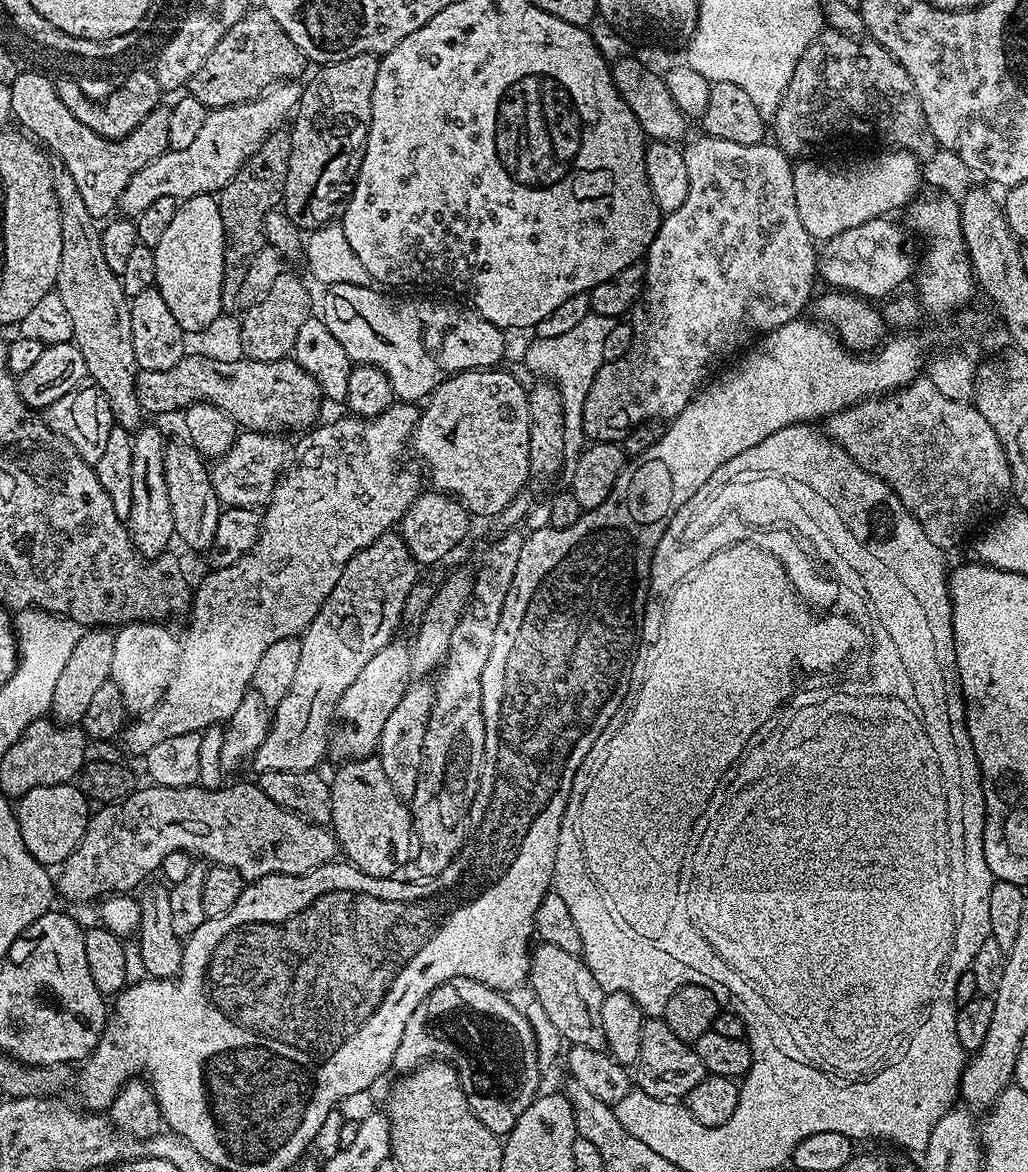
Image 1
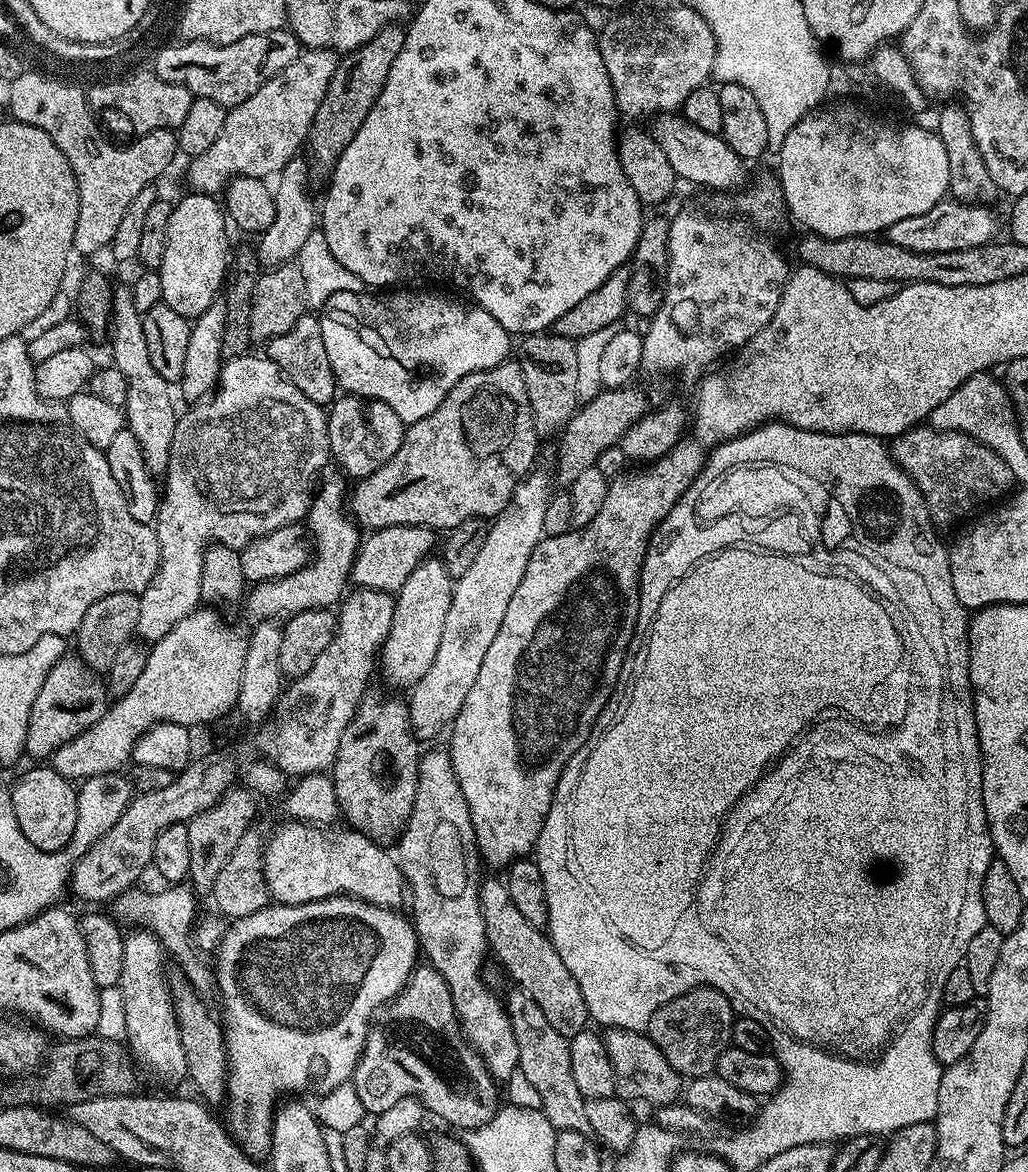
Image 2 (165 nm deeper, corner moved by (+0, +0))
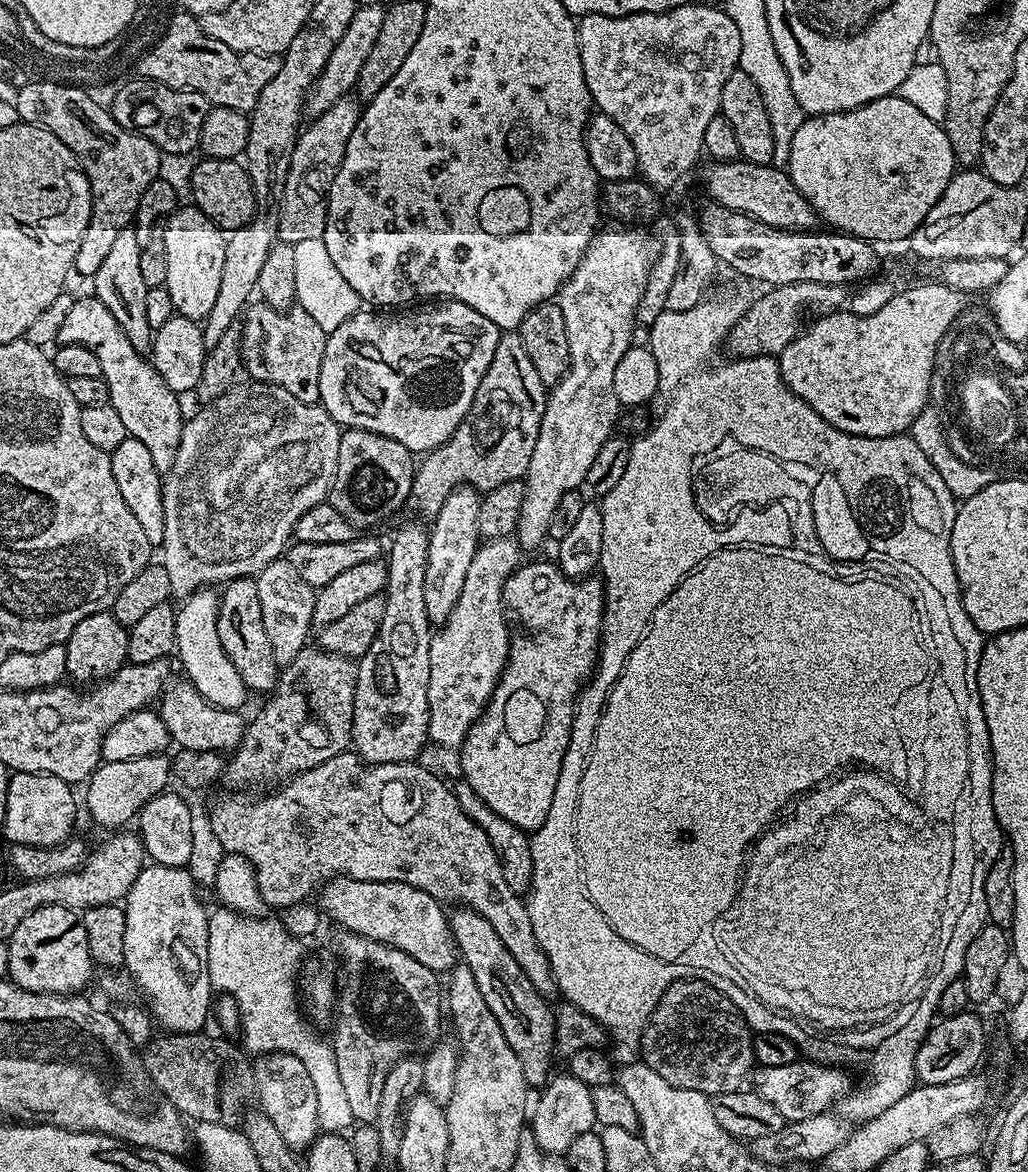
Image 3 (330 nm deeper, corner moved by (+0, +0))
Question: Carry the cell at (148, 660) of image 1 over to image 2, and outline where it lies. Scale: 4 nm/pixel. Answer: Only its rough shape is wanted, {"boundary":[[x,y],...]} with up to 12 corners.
{"boundary":[[267,355],[176,421],[136,630],[201,607],[210,544],[301,523],[325,409]]}

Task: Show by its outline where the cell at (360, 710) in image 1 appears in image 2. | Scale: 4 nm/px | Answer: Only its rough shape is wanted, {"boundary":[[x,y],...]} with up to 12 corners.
{"boundary":[[427,558],[395,593],[384,676],[411,689],[434,666],[453,577]]}

